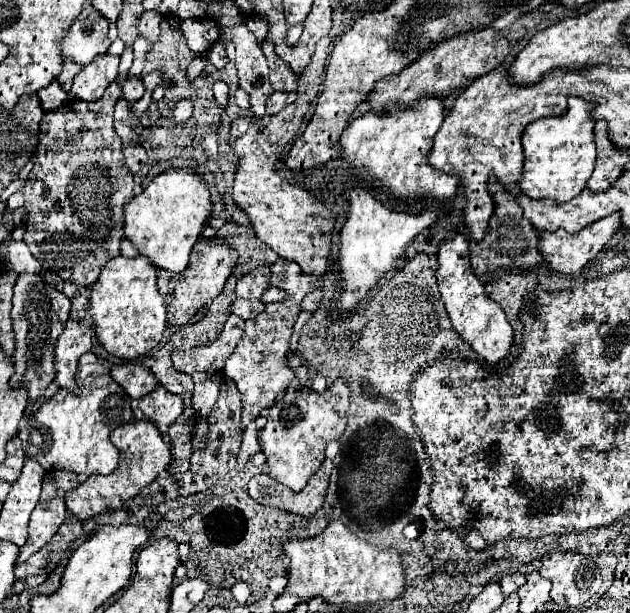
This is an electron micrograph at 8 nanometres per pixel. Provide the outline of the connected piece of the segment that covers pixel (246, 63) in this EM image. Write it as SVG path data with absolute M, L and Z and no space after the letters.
M241 23L231 25L231 27L221 27L221 39L219 41L223 45L233 43L237 47L239 85L251 97L251 111L257 117L263 117L265 115L265 101L273 93L263 49L259 47L255 37Z

